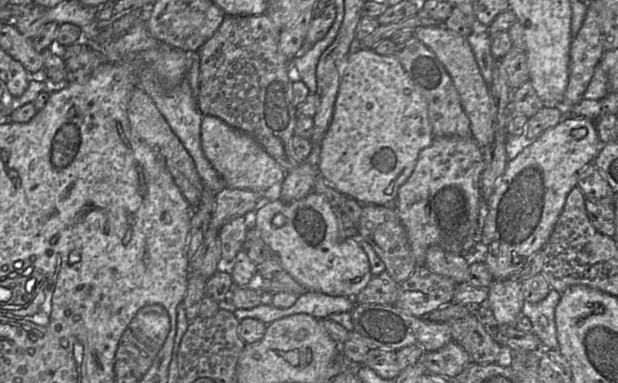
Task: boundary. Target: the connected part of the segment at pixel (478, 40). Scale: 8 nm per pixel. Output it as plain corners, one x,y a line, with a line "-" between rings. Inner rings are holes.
475,19
472,32
466,37
487,85
492,82
493,70
499,60
491,54
491,35
488,28

